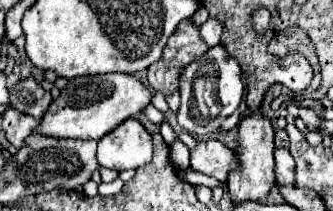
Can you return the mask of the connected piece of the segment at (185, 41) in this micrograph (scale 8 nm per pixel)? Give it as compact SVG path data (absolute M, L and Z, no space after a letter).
M192 18L178 24L178 30L168 38L164 56L154 62L148 70L148 82L156 92L166 96L178 94L180 90L180 70L206 54L208 44L200 36L200 28L194 26Z

